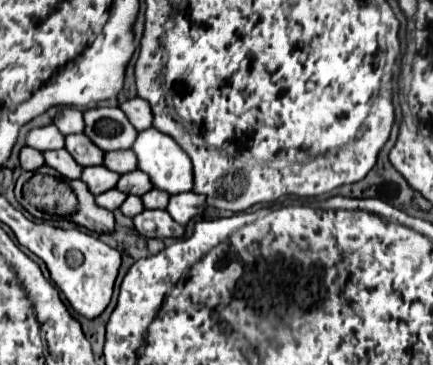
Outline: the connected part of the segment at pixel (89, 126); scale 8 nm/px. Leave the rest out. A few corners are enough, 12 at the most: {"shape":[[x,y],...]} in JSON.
{"shape":[[118,107],[84,109],[84,135],[104,151],[130,149],[138,131]]}

